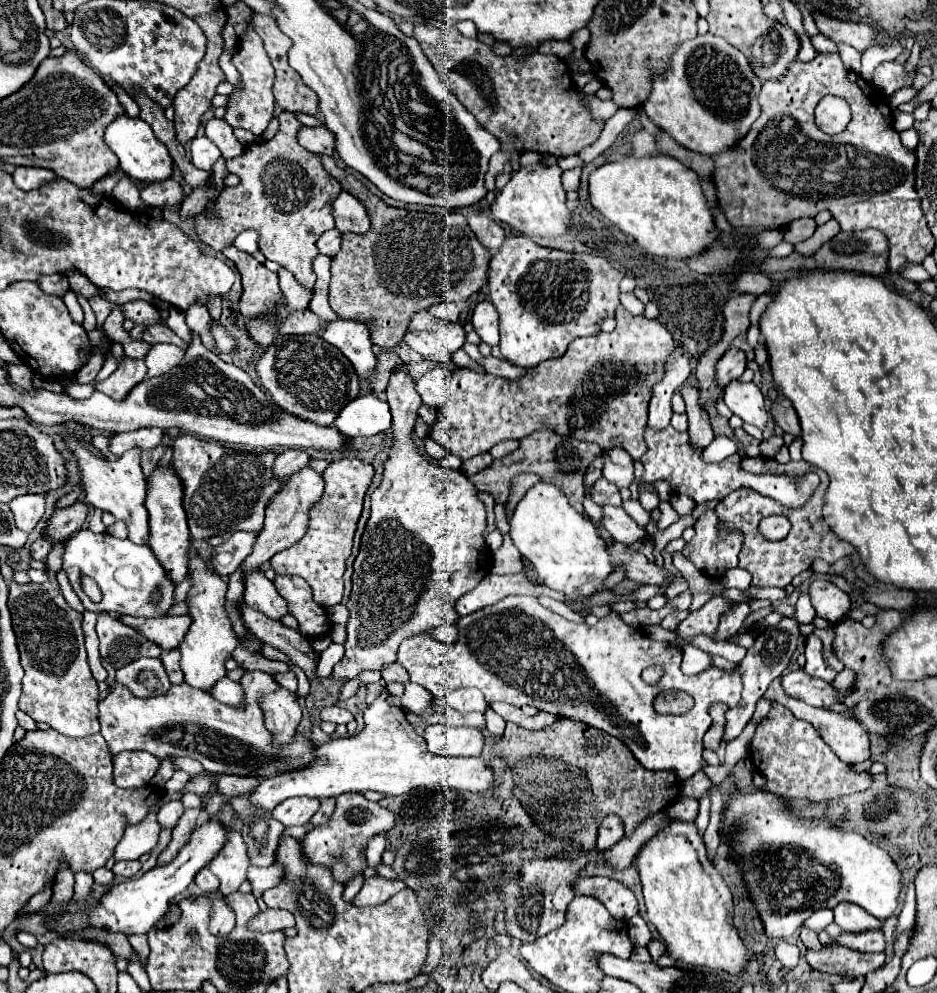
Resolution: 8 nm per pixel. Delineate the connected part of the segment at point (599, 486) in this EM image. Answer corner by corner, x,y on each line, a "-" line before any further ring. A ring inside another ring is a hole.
598,478
598,482
592,484
590,488
592,500
600,506
622,506
620,490
612,486
612,482
606,482
606,478

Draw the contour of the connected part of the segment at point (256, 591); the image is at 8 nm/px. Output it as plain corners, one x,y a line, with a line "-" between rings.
262,572
248,574
244,584
246,584
244,602
252,610
258,610
258,612
262,612
262,614
266,614
268,618
274,618
274,620
280,620
282,616
288,614
286,602
280,598
274,584

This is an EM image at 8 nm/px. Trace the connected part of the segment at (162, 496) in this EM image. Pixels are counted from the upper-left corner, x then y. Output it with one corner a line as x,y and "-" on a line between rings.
172,464
166,468
154,466
152,474
148,478
148,490
146,490
146,508
150,514
150,548
170,574
170,578
178,584
186,576
186,554
190,550
190,532
186,524
186,512
182,506
182,480
174,474

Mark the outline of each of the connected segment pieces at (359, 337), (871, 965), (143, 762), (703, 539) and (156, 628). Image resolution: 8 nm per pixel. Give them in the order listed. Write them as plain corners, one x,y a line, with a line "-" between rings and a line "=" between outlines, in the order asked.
354,320
328,322
326,330
320,332
320,338
334,344
354,364
362,382
372,374
372,368
376,366
372,350
374,344
370,342
370,332
362,322
=
836,942
826,948
822,946
816,950
806,950
806,962
824,974
838,974
838,976
866,976
872,970
878,970
886,964
884,952
878,954
858,954
858,950
846,950
846,946
838,946
=
120,752
112,758
114,782
120,788
140,788
150,782
160,762
156,756
146,752
=
706,510
696,522
696,536
686,544
682,554
706,576
720,580
728,568
738,566
738,550
742,540
722,540
716,532
718,516
714,510
=
122,616
124,624
136,628
142,636
156,642
162,650
174,650
182,644
192,618
186,616
164,616
164,618
136,618
136,616

